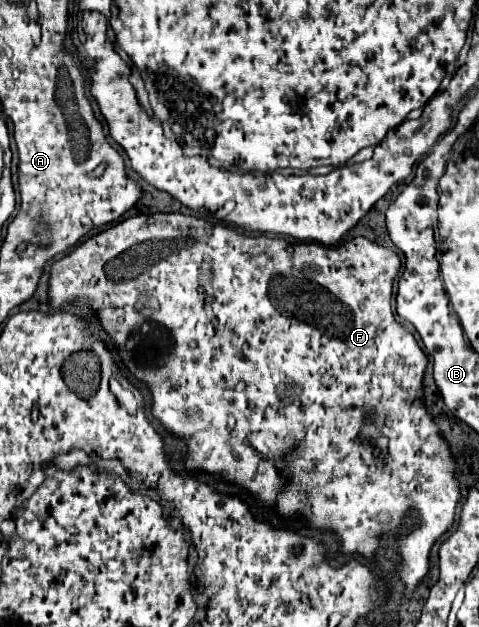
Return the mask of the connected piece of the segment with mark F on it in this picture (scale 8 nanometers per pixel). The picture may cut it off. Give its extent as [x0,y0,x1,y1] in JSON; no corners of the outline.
[50,212,460,592]

